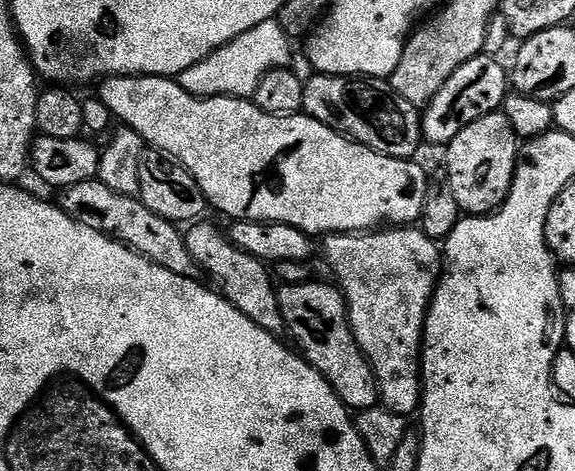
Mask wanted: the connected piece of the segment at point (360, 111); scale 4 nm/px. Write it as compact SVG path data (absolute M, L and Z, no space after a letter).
M314 73L304 85L302 113L320 120L337 134L393 158L415 157L418 145L423 145L422 114L419 107L408 104L397 94L389 81L380 78L360 78L340 74Z

